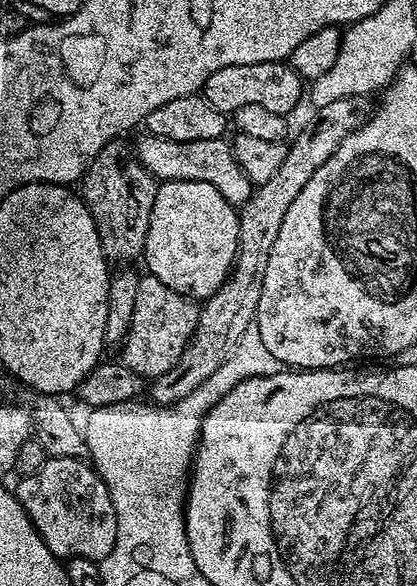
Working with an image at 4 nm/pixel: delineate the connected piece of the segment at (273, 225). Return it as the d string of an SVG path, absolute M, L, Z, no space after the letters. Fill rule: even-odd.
M371 96L340 97L340 101L317 108L313 113L314 120L299 133L286 148L284 161L268 181L257 184L251 190L248 201L238 211L238 252L235 253L233 267L229 275L216 289L216 293L201 304L196 321L196 329L184 349L180 353L180 361L168 369L148 387L149 398L157 406L170 407L176 401L188 397L192 389L198 389L228 361L228 357L236 349L240 337L244 337L244 329L255 326L260 305L260 289L264 289L264 273L268 269L268 253L272 253L272 244L280 233L280 224L284 222L284 213L288 213L288 205L296 201L300 189L308 185L312 173L328 161L332 153L340 145L348 133L360 129L372 114Z

